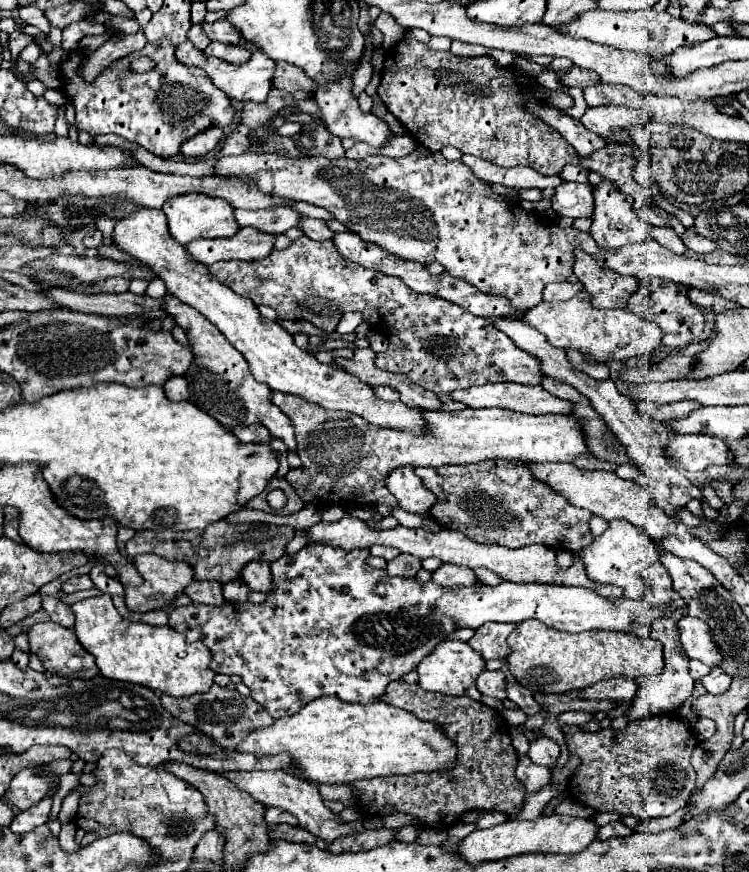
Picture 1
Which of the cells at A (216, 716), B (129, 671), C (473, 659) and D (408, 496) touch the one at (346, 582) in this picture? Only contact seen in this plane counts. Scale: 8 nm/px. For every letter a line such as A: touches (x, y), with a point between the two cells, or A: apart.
A: touches (262, 706)
B: touches (195, 641)
C: touches (431, 651)
D: apart

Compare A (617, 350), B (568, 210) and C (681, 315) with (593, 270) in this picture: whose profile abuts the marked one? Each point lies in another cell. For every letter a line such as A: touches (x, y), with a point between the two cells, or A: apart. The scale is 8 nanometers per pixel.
A: touches (600, 308)
B: apart
C: touches (632, 294)

